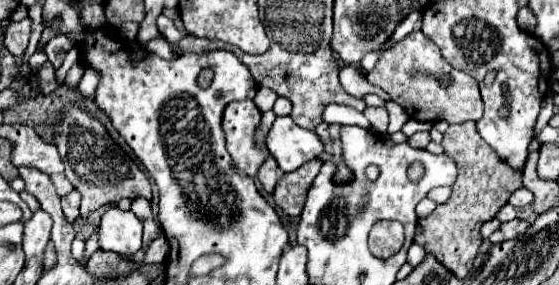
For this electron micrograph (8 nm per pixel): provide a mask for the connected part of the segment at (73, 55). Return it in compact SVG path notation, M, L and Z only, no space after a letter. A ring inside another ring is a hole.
M74 46L65 56L63 64L57 70L57 78L59 78L59 82L63 82L63 78L65 78L65 74L68 73L69 69L77 63L78 59L82 56L82 52L77 46Z

